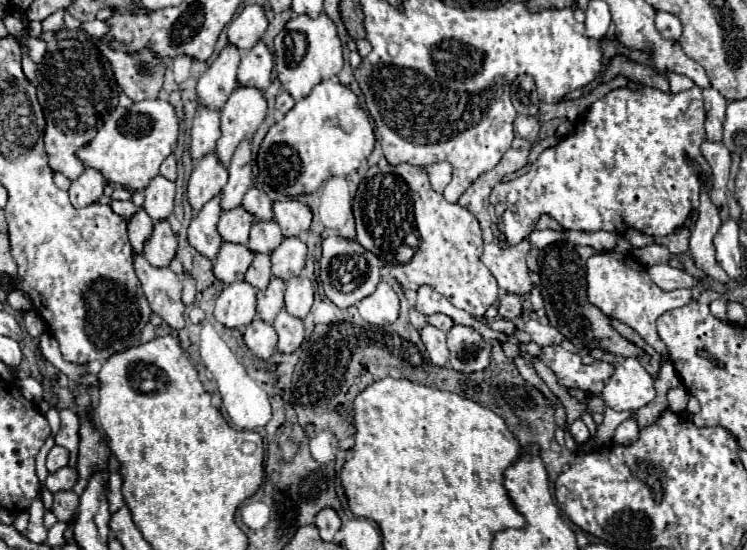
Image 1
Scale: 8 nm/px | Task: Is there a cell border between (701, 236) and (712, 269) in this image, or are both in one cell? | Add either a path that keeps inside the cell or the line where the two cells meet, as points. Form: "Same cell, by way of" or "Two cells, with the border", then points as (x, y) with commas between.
Same cell, by way of (703, 253)

